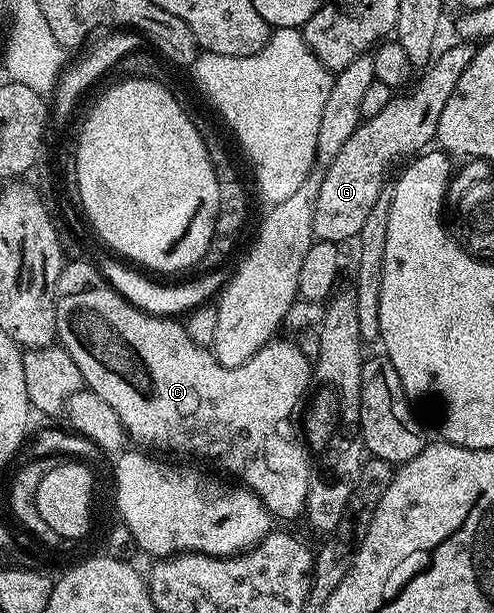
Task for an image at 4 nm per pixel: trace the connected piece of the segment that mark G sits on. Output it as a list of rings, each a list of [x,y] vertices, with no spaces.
[[[459,40],[456,43],[443,55],[440,53],[420,73],[424,74],[411,94],[405,98],[392,97],[391,102],[377,112],[377,116],[360,121],[353,136],[345,140],[345,148],[341,148],[341,152],[337,152],[335,159],[326,167],[321,192],[317,192],[311,225],[311,233],[318,241],[343,244],[346,238],[358,239],[373,204],[377,204],[379,194],[385,189],[383,177],[391,161],[395,157],[406,159],[418,155],[428,145],[426,142],[435,138],[441,112],[449,96],[453,96],[453,88],[457,88],[461,72],[469,68],[476,51],[470,41]]]

